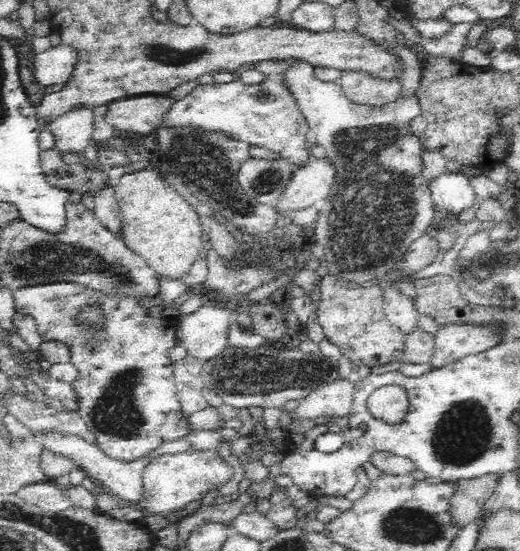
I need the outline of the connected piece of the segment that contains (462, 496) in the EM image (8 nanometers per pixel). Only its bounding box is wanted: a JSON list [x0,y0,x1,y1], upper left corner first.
[448,473,498,528]

